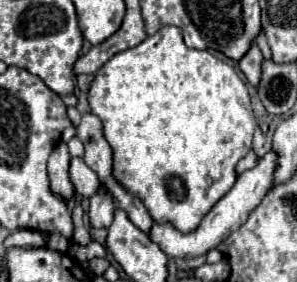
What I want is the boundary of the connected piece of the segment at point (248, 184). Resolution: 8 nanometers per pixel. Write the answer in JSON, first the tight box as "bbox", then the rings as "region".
{"bbox":[149,149,277,257],"region":[[[271,149],[267,151],[253,169],[243,171],[239,175],[239,179],[235,181],[235,185],[231,187],[231,191],[203,217],[201,225],[193,231],[193,233],[179,233],[173,225],[163,223],[163,225],[153,225],[149,237],[151,241],[155,241],[169,257],[197,257],[207,253],[209,249],[215,249],[221,241],[225,241],[235,229],[239,229],[243,225],[243,221],[247,221],[249,213],[259,205],[259,201],[267,195],[267,191],[273,187],[273,175],[277,169],[277,153]]]}

